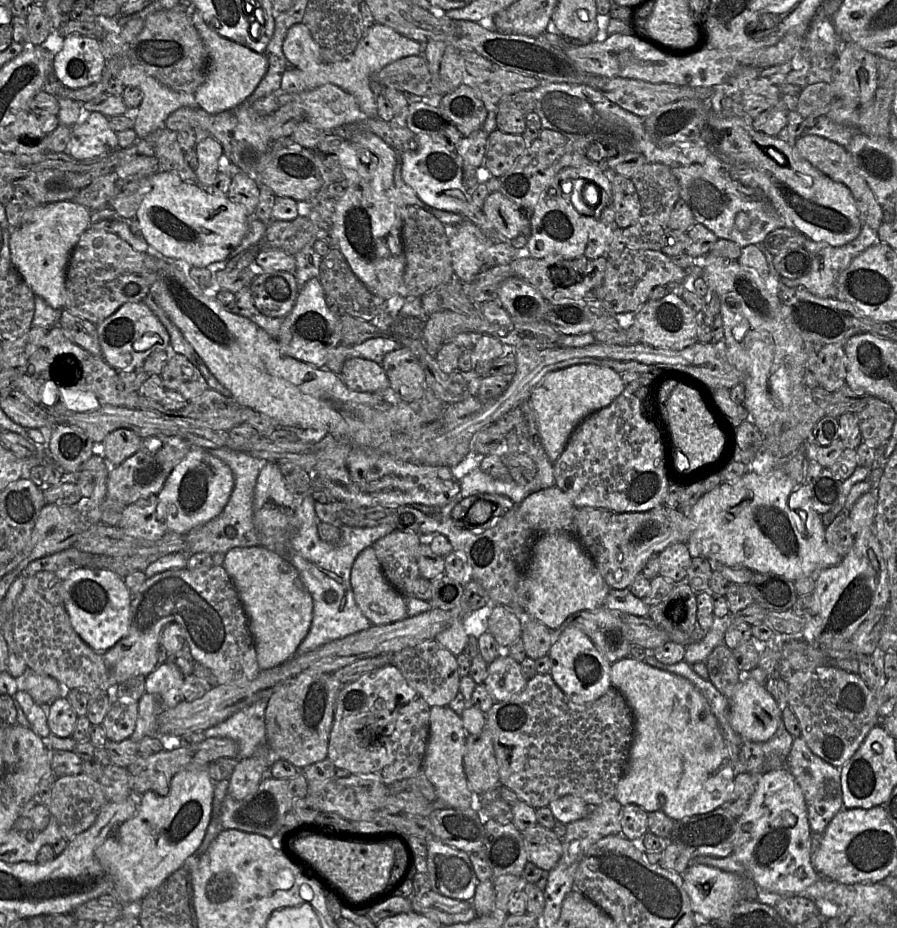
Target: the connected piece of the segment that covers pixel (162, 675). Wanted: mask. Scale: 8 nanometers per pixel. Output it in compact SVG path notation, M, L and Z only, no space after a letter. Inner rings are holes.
M164 662L146 676L146 693L158 698L162 709L175 707L184 699L184 675L174 662Z

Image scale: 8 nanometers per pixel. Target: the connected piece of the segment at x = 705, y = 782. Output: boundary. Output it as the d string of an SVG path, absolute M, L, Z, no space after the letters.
M628 656L612 663L610 678L612 686L625 697L634 717L629 759L614 799L622 806L636 804L648 813L661 811L675 821L721 807L732 793L735 774L727 742L700 691L684 677Z

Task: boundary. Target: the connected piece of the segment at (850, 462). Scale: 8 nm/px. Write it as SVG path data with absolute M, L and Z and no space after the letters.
M842 440L823 447L814 441L807 441L806 456L831 470L841 480L850 477L858 466L857 451L846 447Z

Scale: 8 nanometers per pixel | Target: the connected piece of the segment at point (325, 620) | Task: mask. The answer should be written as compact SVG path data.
M311 495L297 497L298 528L288 544L288 561L297 569L301 580L313 600L313 617L307 636L294 656L317 649L333 640L370 628L371 622L357 605L351 587L351 570L358 554L379 539L395 530L390 524L370 528L341 526L341 538L337 544L328 544L318 536L319 520Z

